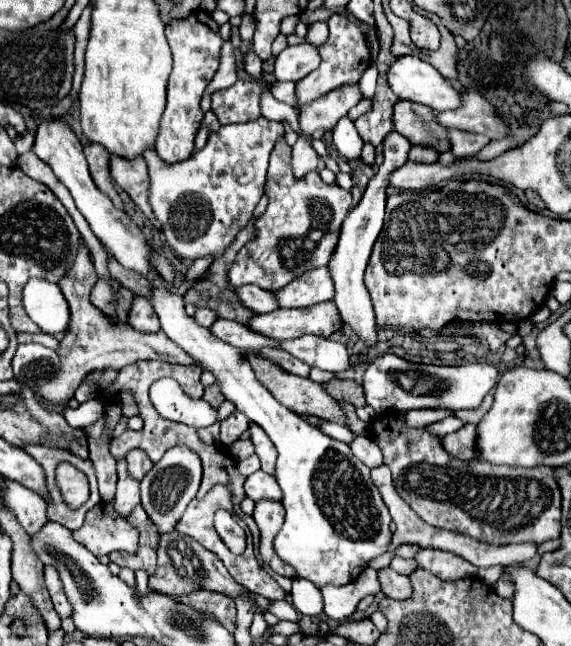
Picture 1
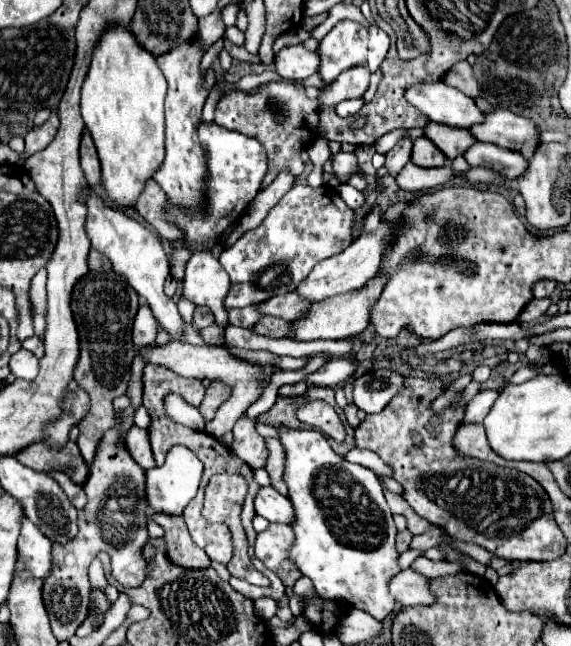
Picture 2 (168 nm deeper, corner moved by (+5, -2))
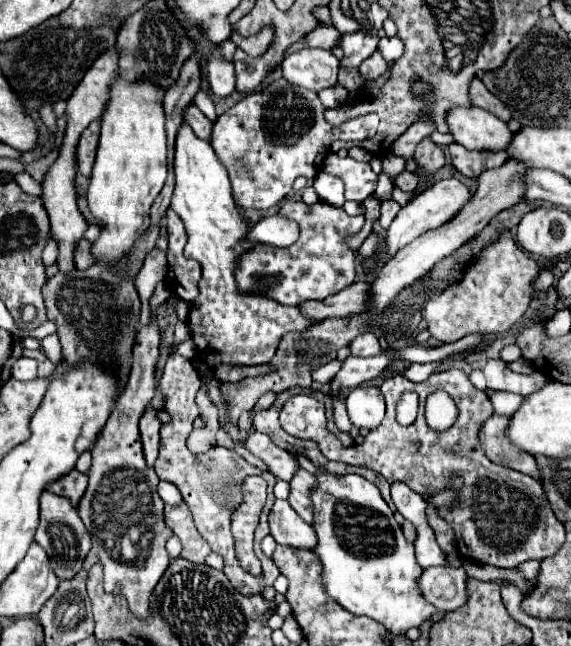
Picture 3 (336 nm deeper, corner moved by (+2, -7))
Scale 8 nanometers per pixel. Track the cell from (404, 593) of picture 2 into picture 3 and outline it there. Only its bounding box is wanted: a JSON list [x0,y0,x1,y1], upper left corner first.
[417,567,467,611]

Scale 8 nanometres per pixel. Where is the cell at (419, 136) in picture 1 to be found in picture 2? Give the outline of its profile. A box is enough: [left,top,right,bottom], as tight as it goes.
[426,122,476,160]

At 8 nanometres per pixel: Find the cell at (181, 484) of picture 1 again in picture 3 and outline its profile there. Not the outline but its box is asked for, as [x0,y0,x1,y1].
[157,481,183,507]

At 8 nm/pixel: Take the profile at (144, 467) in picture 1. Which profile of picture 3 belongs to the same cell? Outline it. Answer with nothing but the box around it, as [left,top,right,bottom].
[139,409,161,467]

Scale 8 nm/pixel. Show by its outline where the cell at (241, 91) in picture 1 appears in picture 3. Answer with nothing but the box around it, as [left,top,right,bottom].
[213,79,379,209]

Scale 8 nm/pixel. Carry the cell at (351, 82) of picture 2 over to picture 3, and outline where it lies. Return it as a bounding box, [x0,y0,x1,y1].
[359,53,387,81]

